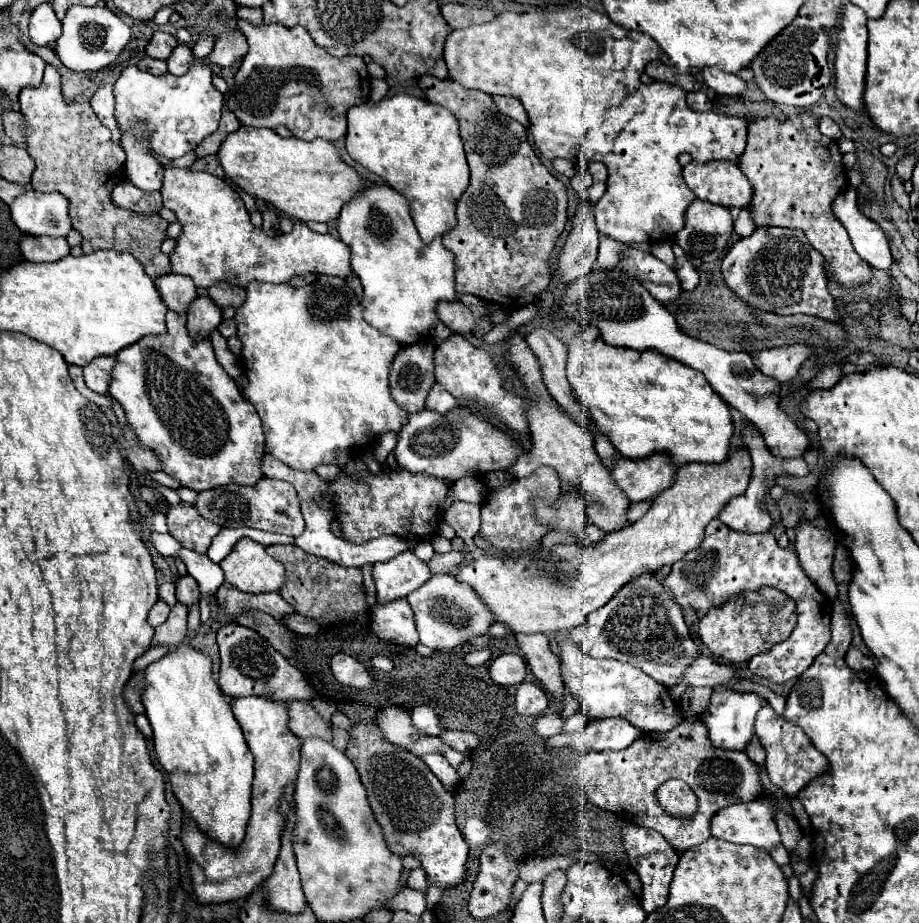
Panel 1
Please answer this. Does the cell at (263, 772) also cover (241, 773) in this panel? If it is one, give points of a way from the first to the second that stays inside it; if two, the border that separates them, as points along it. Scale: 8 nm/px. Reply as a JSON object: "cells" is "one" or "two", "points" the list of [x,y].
{"cells":"two","points":[[246,828],[251,815],[254,762],[252,752],[249,750],[243,731],[236,719]]}

